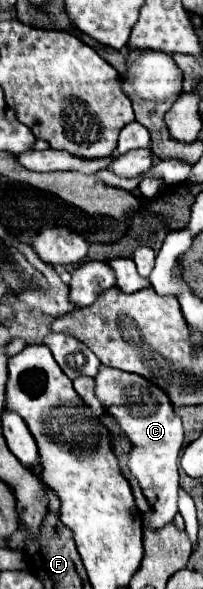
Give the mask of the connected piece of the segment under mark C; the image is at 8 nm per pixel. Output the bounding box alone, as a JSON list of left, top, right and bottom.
[95,366,183,528]

